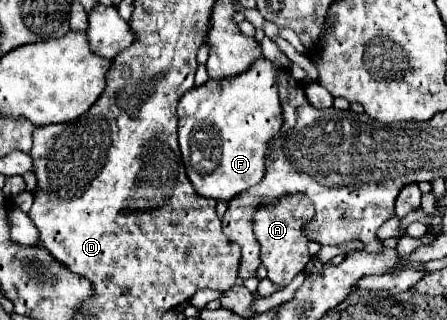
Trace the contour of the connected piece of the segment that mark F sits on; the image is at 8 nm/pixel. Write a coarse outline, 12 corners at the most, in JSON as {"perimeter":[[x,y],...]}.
{"perimeter":[[279,64],[181,98],[179,146],[201,196],[265,176],[283,126]]}

